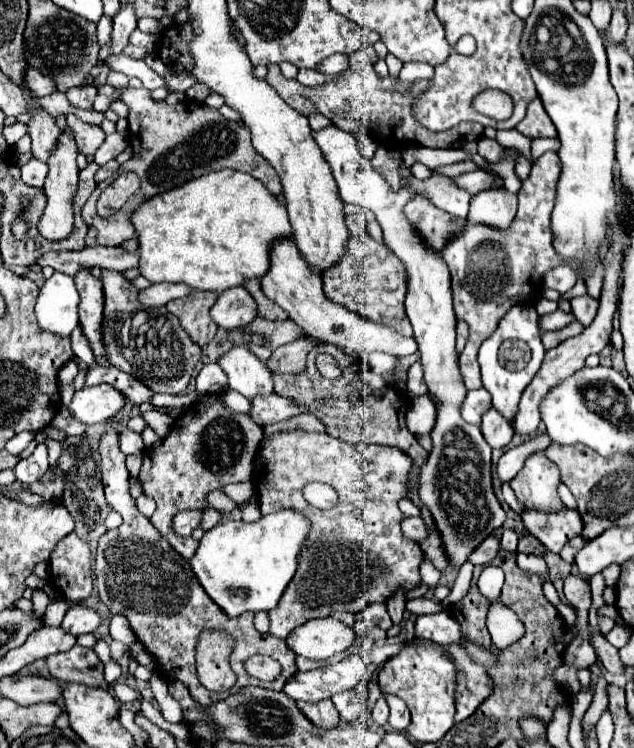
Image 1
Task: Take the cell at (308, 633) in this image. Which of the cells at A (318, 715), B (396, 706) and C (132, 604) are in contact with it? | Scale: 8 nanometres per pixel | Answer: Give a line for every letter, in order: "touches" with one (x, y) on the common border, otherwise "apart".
A: apart
B: apart
C: touches (289, 647)

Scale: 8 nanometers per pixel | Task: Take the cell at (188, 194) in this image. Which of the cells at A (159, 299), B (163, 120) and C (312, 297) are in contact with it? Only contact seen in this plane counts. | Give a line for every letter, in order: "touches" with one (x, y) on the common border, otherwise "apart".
A: touches (174, 282)
B: touches (194, 179)
C: touches (270, 254)

